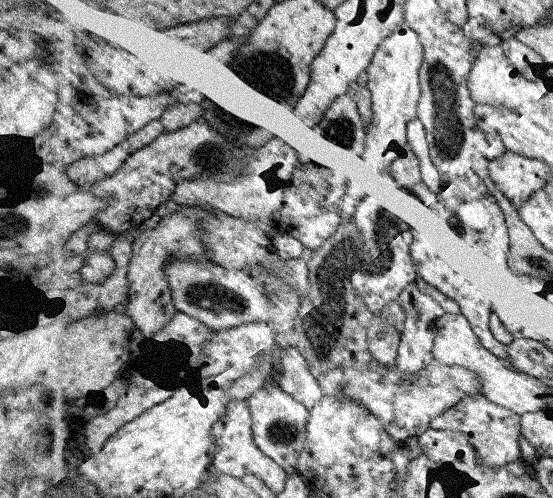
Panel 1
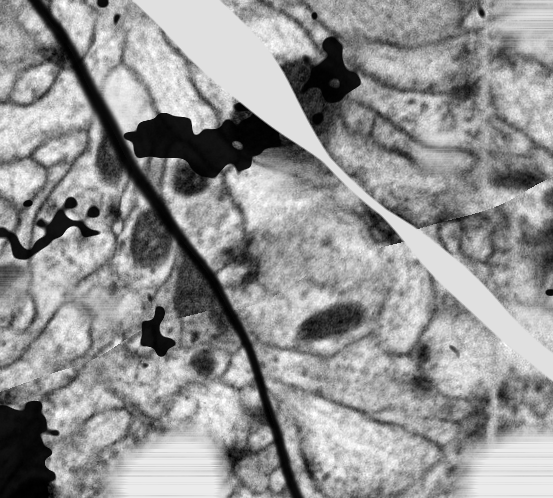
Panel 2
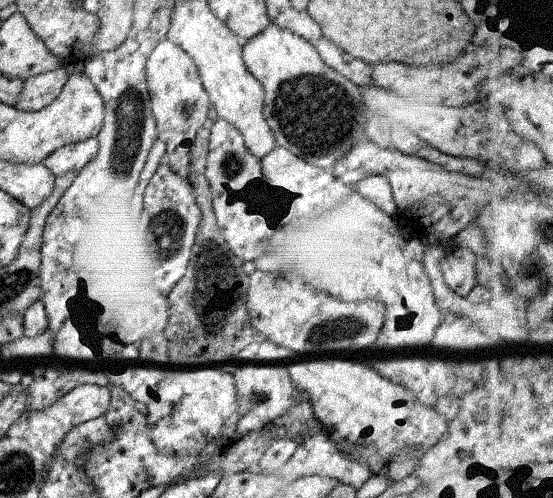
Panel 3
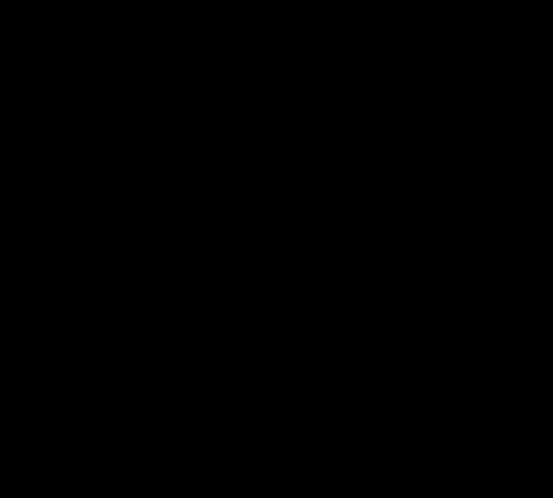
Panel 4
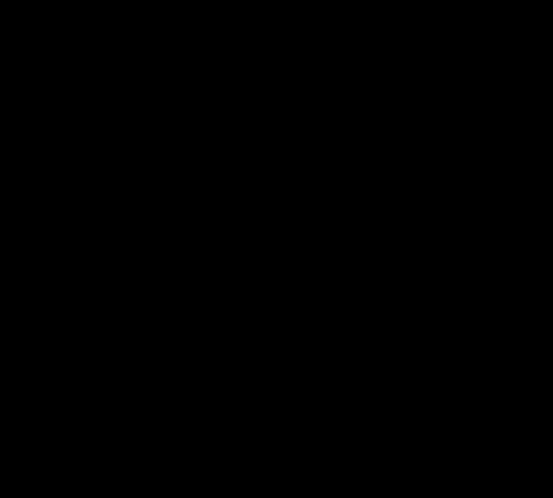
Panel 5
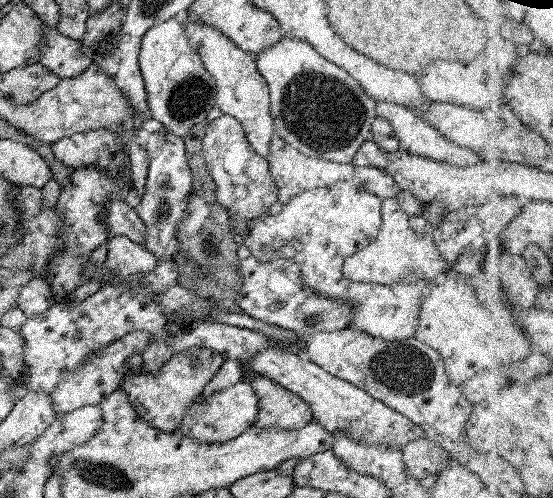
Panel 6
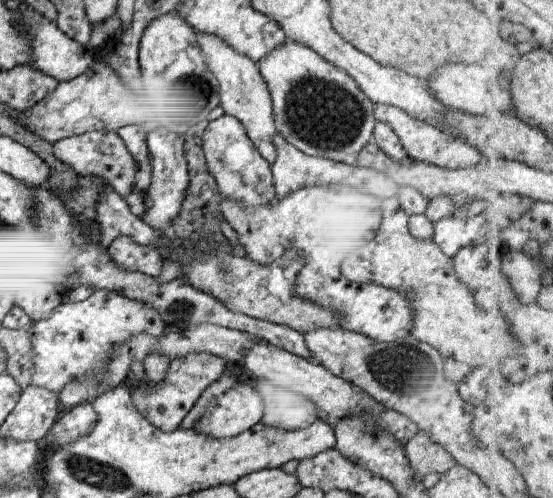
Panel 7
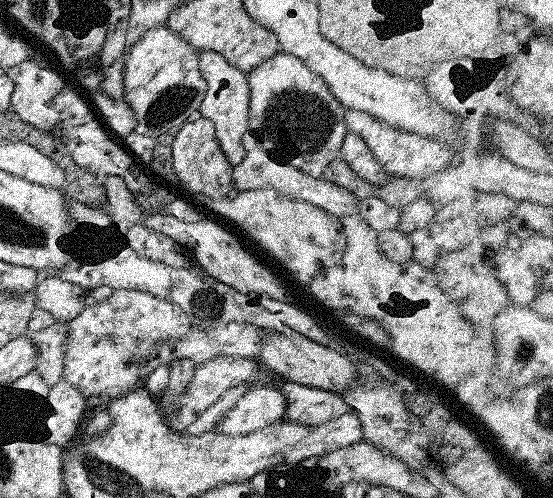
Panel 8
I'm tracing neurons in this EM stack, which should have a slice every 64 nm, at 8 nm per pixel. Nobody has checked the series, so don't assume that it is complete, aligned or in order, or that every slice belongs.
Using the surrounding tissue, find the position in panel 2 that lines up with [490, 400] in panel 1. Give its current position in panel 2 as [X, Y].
[66, 385]

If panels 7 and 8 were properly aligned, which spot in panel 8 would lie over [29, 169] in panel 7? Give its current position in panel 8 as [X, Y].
[48, 177]

